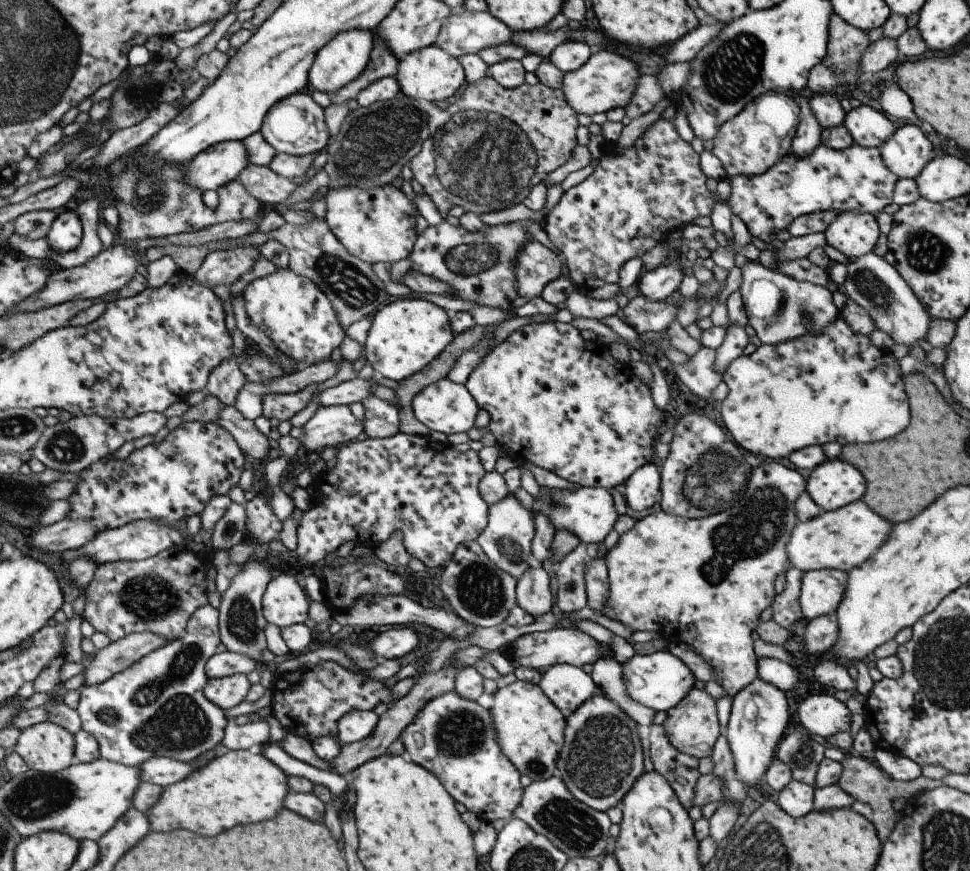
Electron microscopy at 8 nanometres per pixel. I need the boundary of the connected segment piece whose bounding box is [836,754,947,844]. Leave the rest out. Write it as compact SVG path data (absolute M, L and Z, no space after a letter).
M845 754L845 758L840 762L842 770L836 784L855 801L869 805L872 812L870 824L873 826L880 844L883 844L889 837L889 832L891 832L891 828L893 828L893 824L895 824L897 818L897 813L891 807L894 799L903 797L910 799L919 796L919 794L927 790L933 790L947 785L941 779L929 780L929 778L925 778L922 775L910 782L892 780L876 765L870 765L870 763L871 761L864 756L855 758L853 754Z

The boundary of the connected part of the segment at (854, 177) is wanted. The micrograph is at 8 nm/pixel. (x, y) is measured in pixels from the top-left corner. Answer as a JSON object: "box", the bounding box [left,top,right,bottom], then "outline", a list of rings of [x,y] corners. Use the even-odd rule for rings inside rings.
{"box":[726,144,898,243],"outline":[[[819,144],[809,156],[793,156],[788,153],[784,159],[779,160],[773,168],[759,176],[733,176],[727,178],[731,186],[731,194],[726,204],[732,215],[735,215],[741,222],[750,237],[756,237],[760,241],[768,243],[772,240],[771,234],[784,230],[797,216],[809,215],[817,212],[859,212],[875,215],[882,212],[886,205],[892,203],[893,188],[898,178],[895,177],[881,162],[879,150],[875,147],[861,147],[859,144],[851,144],[843,150],[832,150],[823,144]]]}

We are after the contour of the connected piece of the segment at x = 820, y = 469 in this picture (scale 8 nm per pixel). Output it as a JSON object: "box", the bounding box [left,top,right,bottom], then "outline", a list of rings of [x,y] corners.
{"box":[805,460,865,511],"outline":[[[823,460],[805,480],[806,494],[822,511],[837,510],[860,500],[865,493],[864,476],[843,460]]]}

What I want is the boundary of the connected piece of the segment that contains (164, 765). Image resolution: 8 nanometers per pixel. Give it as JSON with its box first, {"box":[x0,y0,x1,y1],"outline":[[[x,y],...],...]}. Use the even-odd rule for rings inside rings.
{"box":[141,746,225,787],"outline":[[[218,746],[205,752],[205,754],[201,754],[196,760],[189,760],[189,762],[180,762],[170,757],[157,757],[141,764],[141,773],[144,782],[171,787],[173,784],[181,783],[187,780],[189,776],[193,776],[193,772],[199,772],[201,768],[205,768],[223,751],[225,750]]]}

